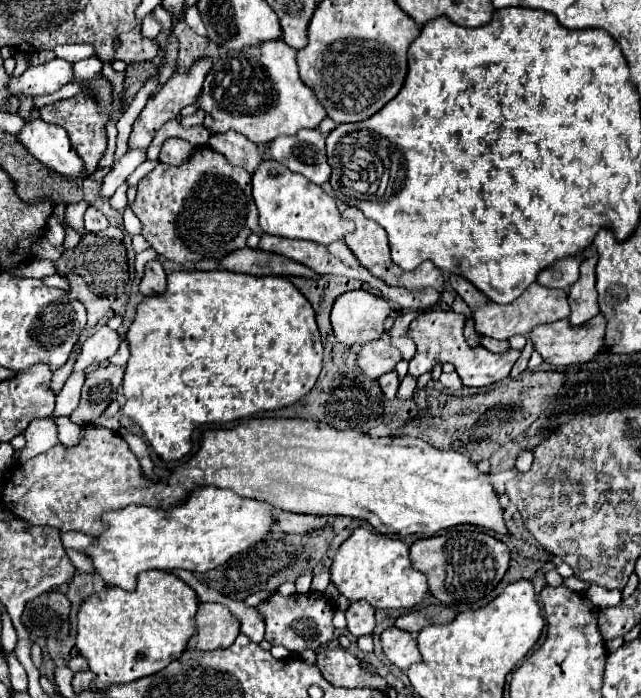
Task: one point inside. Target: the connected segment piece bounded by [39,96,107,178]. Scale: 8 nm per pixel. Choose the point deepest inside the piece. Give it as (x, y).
(86, 129)

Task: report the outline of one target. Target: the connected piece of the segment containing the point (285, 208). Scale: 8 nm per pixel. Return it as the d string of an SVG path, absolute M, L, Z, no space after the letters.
M275 160L261 162L259 170L253 174L253 200L259 210L259 228L265 234L331 244L355 230L355 224L341 218L335 200L321 186Z

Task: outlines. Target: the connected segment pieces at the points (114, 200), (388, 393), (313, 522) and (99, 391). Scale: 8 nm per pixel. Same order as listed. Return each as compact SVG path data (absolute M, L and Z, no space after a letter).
M125 184L117 188L117 192L109 198L111 208L115 208L115 210L125 210L127 208L127 196L125 196L125 192L127 192L127 186Z
M389 372L387 376L381 376L379 378L379 386L381 386L381 392L387 400L393 400L395 398L395 392L399 388L399 382L397 382L397 374L395 372Z
M275 510L275 526L289 534L305 534L315 528L323 528L333 524L337 516L311 516L311 514L295 514L295 512L283 512Z
M105 366L97 368L87 374L83 392L81 392L81 402L77 410L71 414L71 420L79 426L95 422L101 412L115 400L117 388L123 382L123 368L119 366Z

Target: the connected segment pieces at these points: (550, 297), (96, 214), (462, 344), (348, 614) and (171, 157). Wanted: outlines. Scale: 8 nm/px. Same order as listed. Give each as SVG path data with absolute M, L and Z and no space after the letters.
M453 274L449 278L449 282L455 288L455 292L465 300L465 304L471 308L473 320L475 320L475 330L479 334L483 334L483 336L491 336L491 338L497 338L497 340L509 340L515 334L527 336L539 324L549 324L549 322L555 322L559 318L567 318L569 316L569 304L567 304L565 290L545 288L545 286L541 286L537 282L533 282L515 302L505 304L505 306L499 306L499 304L491 302L487 296L483 296L483 292L479 292L463 276Z
M87 208L87 212L85 212L85 230L87 232L101 232L101 230L105 230L109 226L109 222L107 222L107 218L99 212L99 210L95 210L95 208Z
M429 310L425 314L421 314L421 318L415 318L409 324L407 334L413 338L417 352L413 356L413 360L409 360L409 376L417 378L425 372L431 372L435 364L453 364L455 372L461 376L461 382L465 386L489 386L493 382L499 382L503 378L509 376L515 360L519 358L519 350L507 350L501 354L493 354L489 350L485 350L483 346L469 346L463 338L463 322L465 316L451 312L451 310Z
M363 600L351 602L349 608L345 610L345 618L347 618L347 630L353 636L371 634L375 628L375 610Z
M169 138L163 148L161 148L161 154L159 154L159 160L161 162L167 162L171 166L177 166L181 164L183 160L187 160L187 156L193 152L193 146L187 142L187 140L181 140L181 138Z

